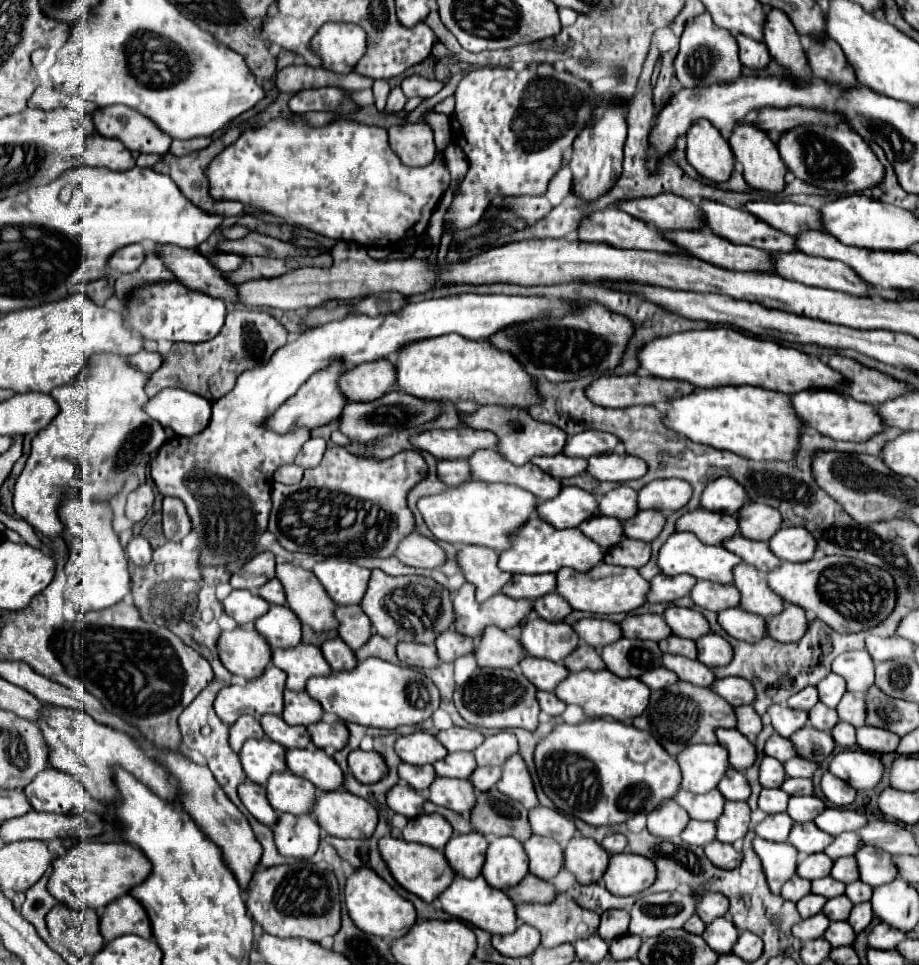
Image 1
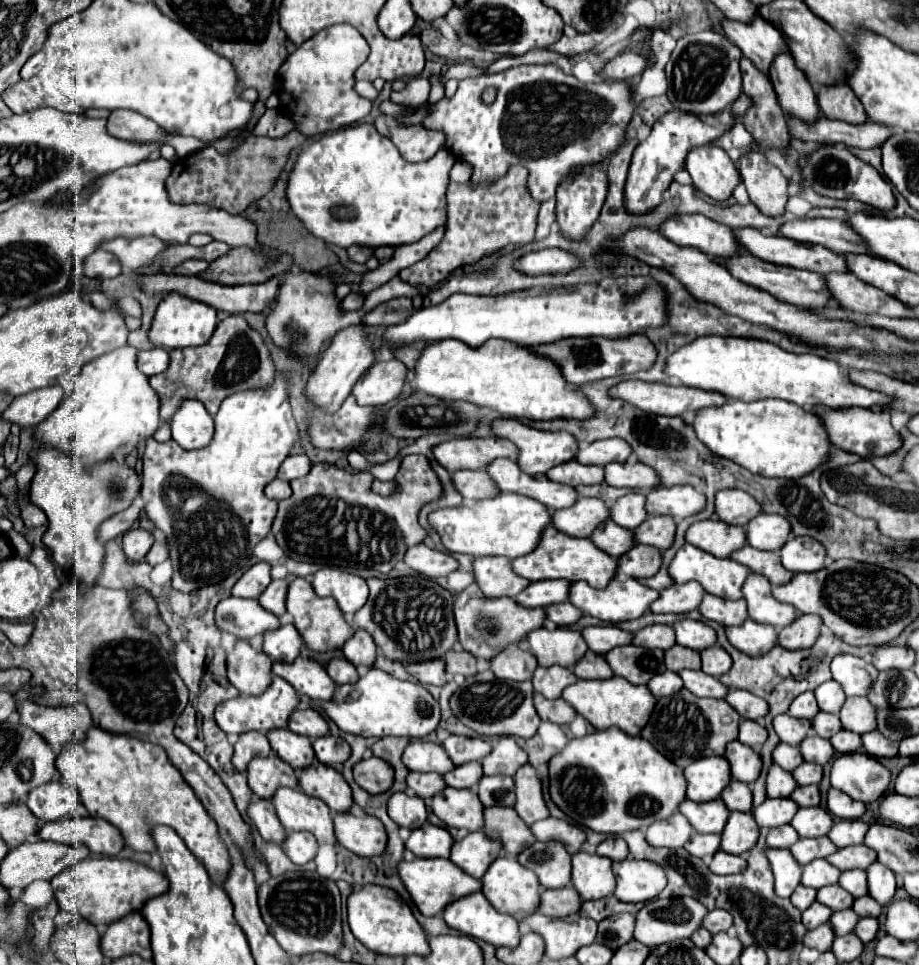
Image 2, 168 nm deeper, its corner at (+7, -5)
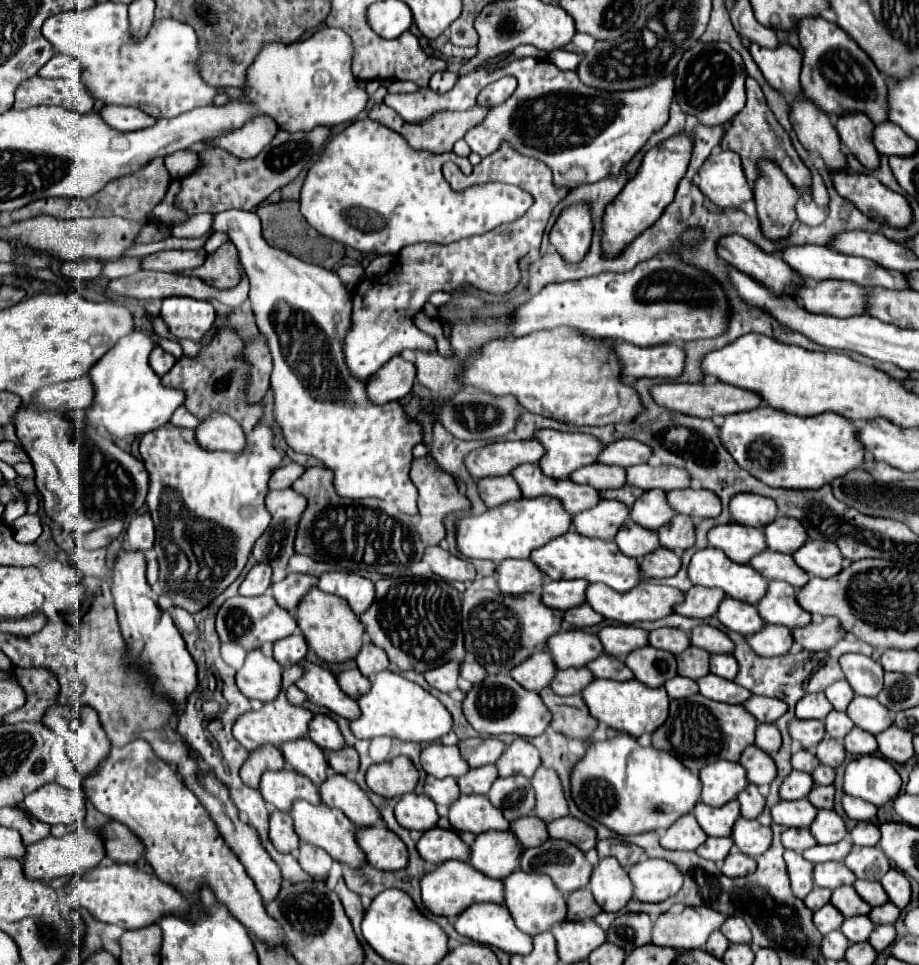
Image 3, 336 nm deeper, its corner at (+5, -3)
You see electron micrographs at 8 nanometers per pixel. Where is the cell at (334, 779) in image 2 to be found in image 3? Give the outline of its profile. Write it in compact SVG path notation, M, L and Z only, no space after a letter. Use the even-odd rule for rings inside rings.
M329 773L319 787L319 795L325 805L341 809L357 827L369 827L381 819L365 791L361 791L359 785L345 775Z

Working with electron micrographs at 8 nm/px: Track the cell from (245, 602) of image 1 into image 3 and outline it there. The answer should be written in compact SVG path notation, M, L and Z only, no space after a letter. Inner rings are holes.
M259 595L259 597L231 597L227 599L219 611L217 611L217 635L221 641L237 641L247 651L257 649L263 643L275 643L277 639L289 637L295 633L297 621L291 613L277 607L277 601L271 595Z

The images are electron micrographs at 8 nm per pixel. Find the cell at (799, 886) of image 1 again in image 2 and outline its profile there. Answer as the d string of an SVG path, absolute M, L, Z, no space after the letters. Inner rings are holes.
M799 885L799 887L795 889L795 893L791 895L791 903L793 903L797 909L805 911L805 909L815 901L815 895L817 895L815 889L809 889L809 887L805 887L805 885Z

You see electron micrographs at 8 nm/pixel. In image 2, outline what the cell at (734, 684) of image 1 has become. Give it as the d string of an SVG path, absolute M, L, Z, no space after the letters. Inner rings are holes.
M729 691L729 695L725 697L725 701L735 707L735 711L743 717L743 719L761 719L769 713L769 705L767 701L763 701L761 697L755 697L749 691Z

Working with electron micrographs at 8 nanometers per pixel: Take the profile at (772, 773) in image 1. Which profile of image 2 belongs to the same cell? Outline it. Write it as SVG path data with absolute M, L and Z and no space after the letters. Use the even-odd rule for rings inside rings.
M773 765L767 775L767 797L789 797L791 791L795 791L797 781L791 777L789 771L779 769L779 765Z

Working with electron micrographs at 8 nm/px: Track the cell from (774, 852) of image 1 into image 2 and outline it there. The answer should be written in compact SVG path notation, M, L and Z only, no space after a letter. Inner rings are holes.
M767 849L767 857L775 875L775 893L779 897L791 897L801 883L803 867L795 861L789 849Z

